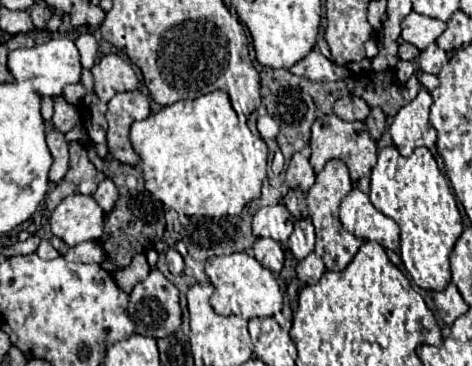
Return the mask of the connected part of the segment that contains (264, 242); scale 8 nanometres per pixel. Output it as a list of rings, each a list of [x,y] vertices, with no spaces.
[[[258,238],[254,244],[254,258],[268,270],[272,270],[274,274],[278,274],[282,270],[284,264],[284,252],[280,248],[278,242],[274,242],[272,238]]]

